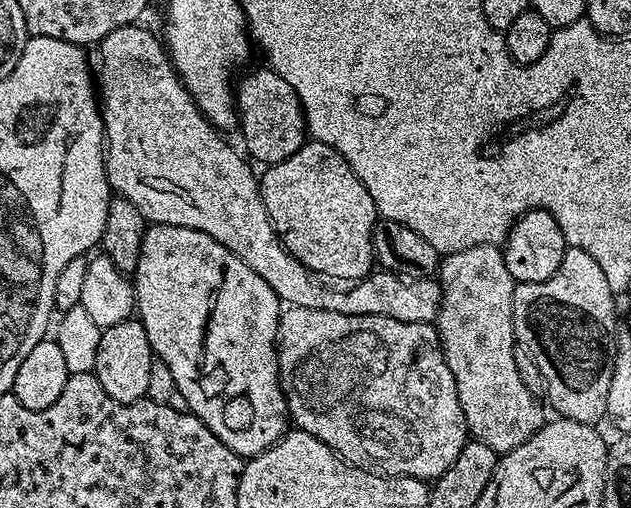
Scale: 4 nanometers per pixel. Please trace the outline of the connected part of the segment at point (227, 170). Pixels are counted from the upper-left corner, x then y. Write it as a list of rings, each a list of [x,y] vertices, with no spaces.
[[[143,25],[113,29],[113,33],[99,42],[97,51],[103,62],[103,76],[100,79],[98,76],[97,91],[101,96],[107,184],[116,196],[135,205],[148,224],[164,223],[209,233],[209,237],[225,245],[229,253],[237,253],[237,257],[241,257],[241,261],[245,261],[245,265],[249,265],[257,277],[262,277],[269,289],[273,289],[280,304],[287,307],[308,307],[346,315],[393,317],[393,321],[406,323],[435,323],[438,320],[443,291],[434,278],[407,279],[392,271],[375,269],[364,279],[344,286],[347,287],[344,291],[330,291],[326,287],[328,284],[316,272],[301,265],[297,257],[284,249],[279,234],[271,226],[271,218],[259,192],[259,179],[251,172],[252,164],[242,154],[239,156],[219,136],[222,134],[216,127],[200,113],[199,106],[175,72],[167,57],[166,46],[156,32],[154,35],[146,31]]]

